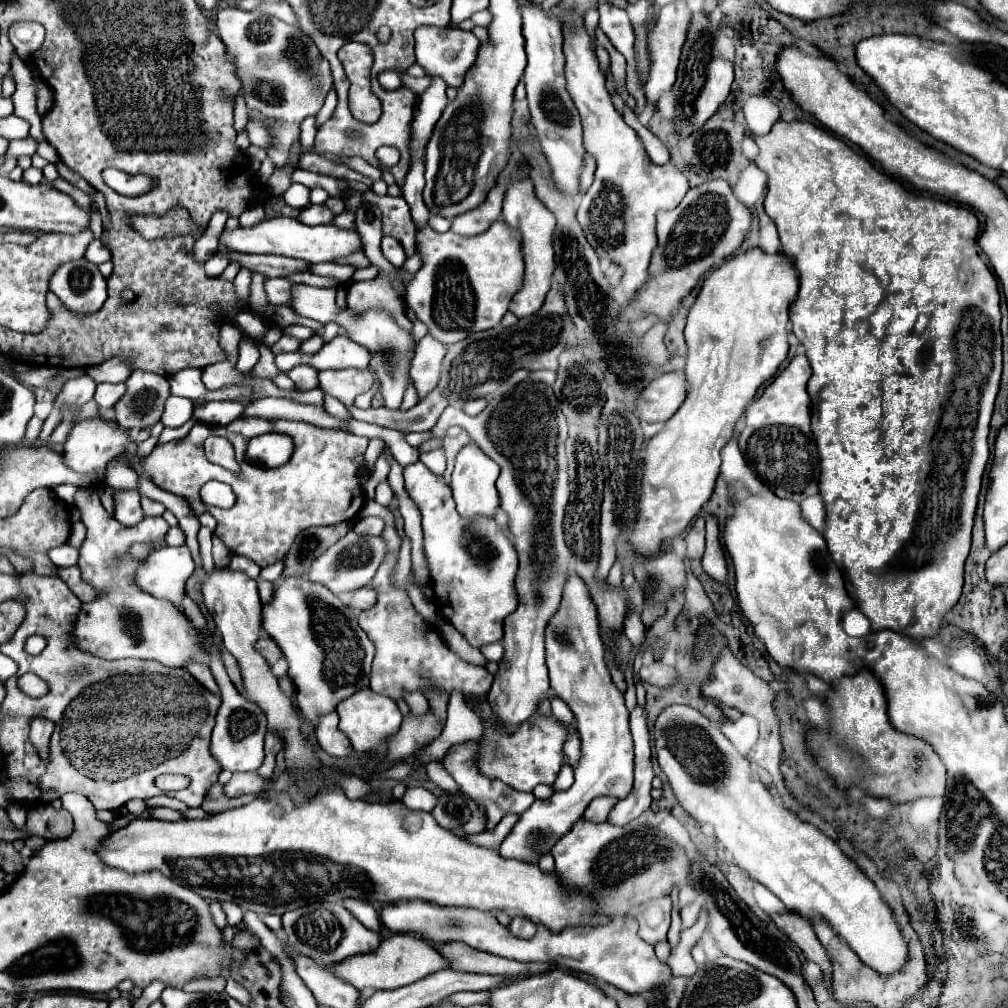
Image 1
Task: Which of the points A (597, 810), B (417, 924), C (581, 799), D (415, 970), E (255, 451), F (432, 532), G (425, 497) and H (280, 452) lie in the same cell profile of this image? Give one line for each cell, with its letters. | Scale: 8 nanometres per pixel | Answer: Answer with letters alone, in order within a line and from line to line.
A
B
C
D
E H
F G

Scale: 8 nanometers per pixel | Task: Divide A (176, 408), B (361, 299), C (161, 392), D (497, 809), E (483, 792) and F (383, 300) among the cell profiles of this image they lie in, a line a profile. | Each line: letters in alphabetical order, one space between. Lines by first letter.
A
B F
C
D E

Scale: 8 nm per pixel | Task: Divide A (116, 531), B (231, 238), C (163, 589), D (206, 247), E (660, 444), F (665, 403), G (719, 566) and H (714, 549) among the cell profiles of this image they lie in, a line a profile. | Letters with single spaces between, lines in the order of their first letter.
A
B
C
D
E
F
G H

